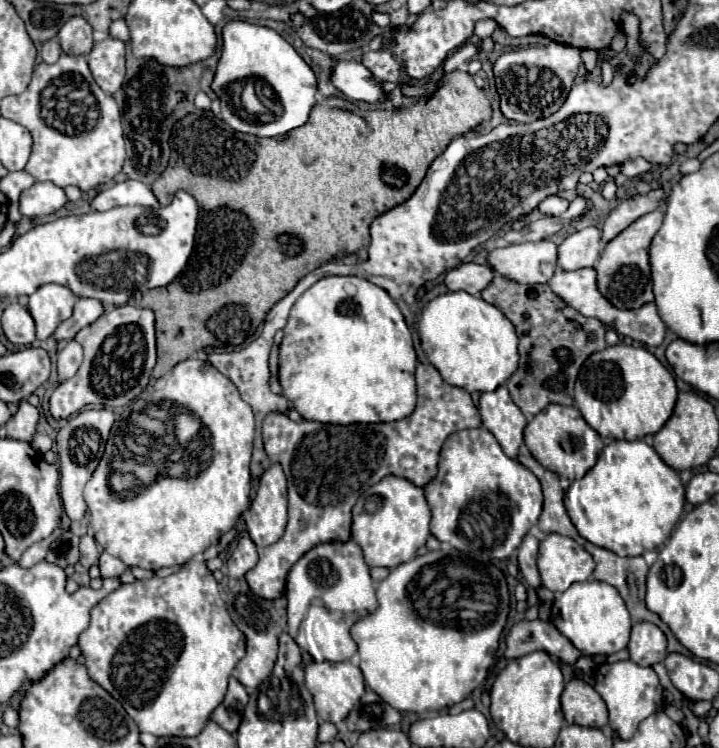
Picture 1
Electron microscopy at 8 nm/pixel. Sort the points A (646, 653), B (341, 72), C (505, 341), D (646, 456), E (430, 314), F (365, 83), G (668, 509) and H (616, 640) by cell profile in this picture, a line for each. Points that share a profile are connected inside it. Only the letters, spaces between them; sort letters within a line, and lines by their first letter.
A
B F
C E
D G
H

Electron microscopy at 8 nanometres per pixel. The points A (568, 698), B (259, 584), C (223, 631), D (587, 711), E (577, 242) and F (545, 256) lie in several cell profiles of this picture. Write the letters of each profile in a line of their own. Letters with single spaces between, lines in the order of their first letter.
A D
B
C
E
F

